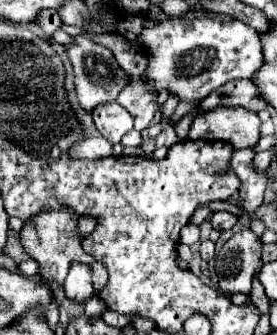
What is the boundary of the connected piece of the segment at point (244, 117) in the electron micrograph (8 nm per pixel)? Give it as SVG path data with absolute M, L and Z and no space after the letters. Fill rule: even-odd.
M217 106L193 118L189 140L221 140L235 150L253 148L259 140L259 126L261 120L255 112L241 106Z

